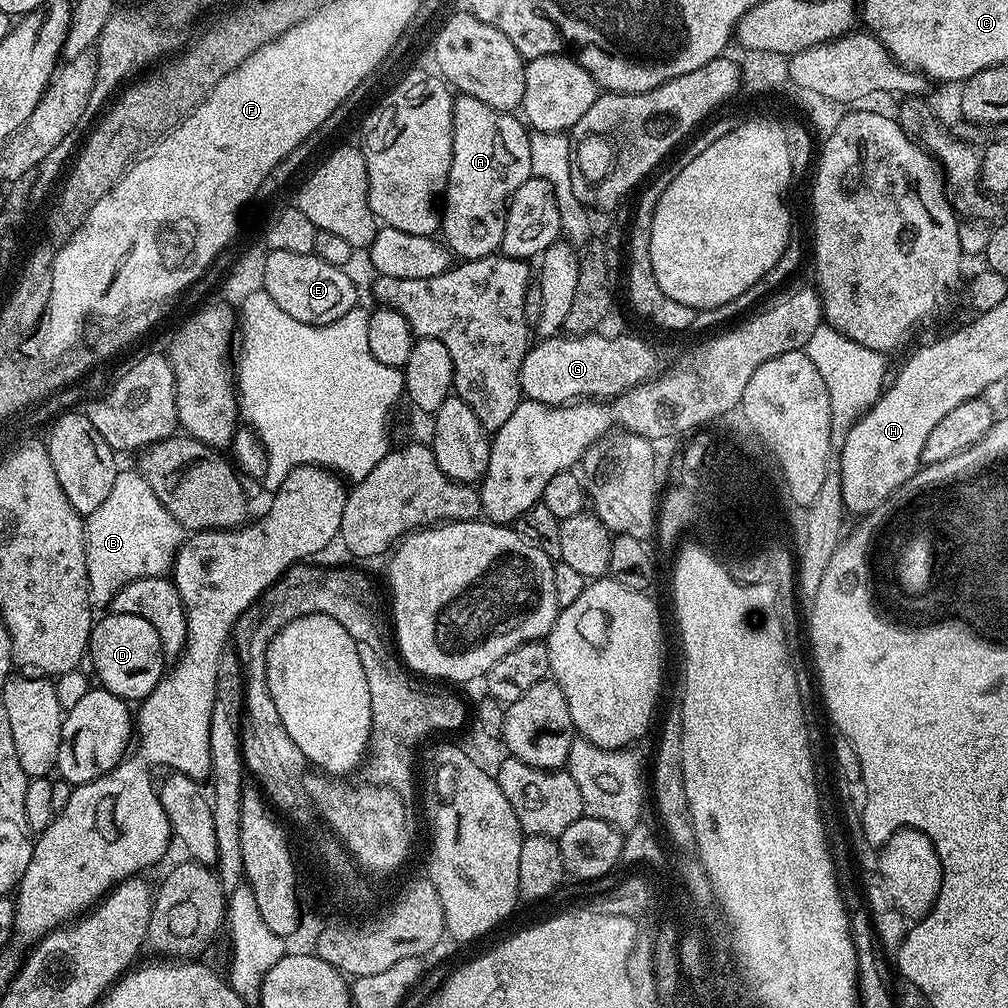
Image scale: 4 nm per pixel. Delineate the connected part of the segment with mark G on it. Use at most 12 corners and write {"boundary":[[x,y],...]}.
{"boundary":[[640,340],[533,343],[520,390],[539,404],[622,395],[651,377]]}

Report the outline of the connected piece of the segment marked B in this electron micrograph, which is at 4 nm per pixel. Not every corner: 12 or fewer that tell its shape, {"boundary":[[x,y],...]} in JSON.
{"boundary":[[139,471],[84,525],[88,597],[107,609],[165,575],[186,529]]}

